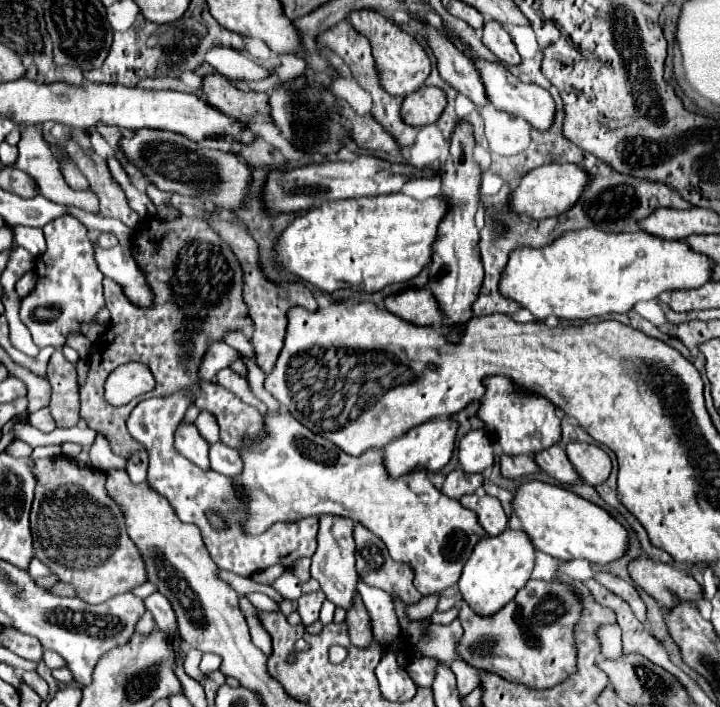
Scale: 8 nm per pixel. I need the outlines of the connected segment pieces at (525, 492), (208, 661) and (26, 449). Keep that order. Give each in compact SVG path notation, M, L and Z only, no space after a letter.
M527 481L515 489L511 509L521 519L521 529L533 547L555 559L587 559L589 563L607 565L627 551L627 531L605 509L563 487Z
M205 653L203 659L201 659L201 671L203 673L213 673L217 671L221 665L221 657L219 655L213 655L213 653Z
M14 439L6 448L6 452L14 457L27 457L32 454L33 449L24 441Z

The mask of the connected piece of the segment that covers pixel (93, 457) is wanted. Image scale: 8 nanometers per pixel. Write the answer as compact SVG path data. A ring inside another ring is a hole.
M99 435L97 441L93 443L89 451L89 457L93 469L101 469L101 471L107 471L107 469L113 469L113 467L125 469L125 459L117 457L111 451L111 445L107 445L107 439L103 435Z

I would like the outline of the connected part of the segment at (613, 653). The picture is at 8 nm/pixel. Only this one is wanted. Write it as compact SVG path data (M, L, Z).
M617 623L603 625L599 629L599 641L601 641L601 655L607 659L619 659L621 657L621 629Z

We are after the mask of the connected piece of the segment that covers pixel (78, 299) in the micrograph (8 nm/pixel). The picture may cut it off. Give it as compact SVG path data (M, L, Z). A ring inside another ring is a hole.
M63 215L53 219L51 223L47 223L43 227L45 237L47 237L47 253L37 261L37 285L33 289L33 293L29 293L23 301L21 301L21 309L19 309L19 319L25 323L25 327L29 329L33 343L37 347L63 347L65 345L65 337L71 333L71 329L79 331L81 323L93 323L97 311L105 305L103 299L103 273L99 273L99 267L95 265L95 257L93 257L93 243L89 241L89 231L83 223L79 223L75 217L71 215Z

